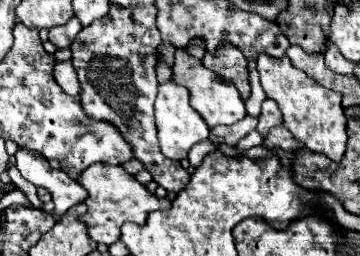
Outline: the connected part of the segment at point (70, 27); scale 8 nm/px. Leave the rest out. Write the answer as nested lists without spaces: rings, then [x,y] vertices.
[[[72,17],[66,25],[60,25],[60,27],[52,27],[48,31],[48,41],[54,43],[58,49],[68,49],[72,39],[78,35],[78,31],[82,29],[80,21],[76,17]]]

